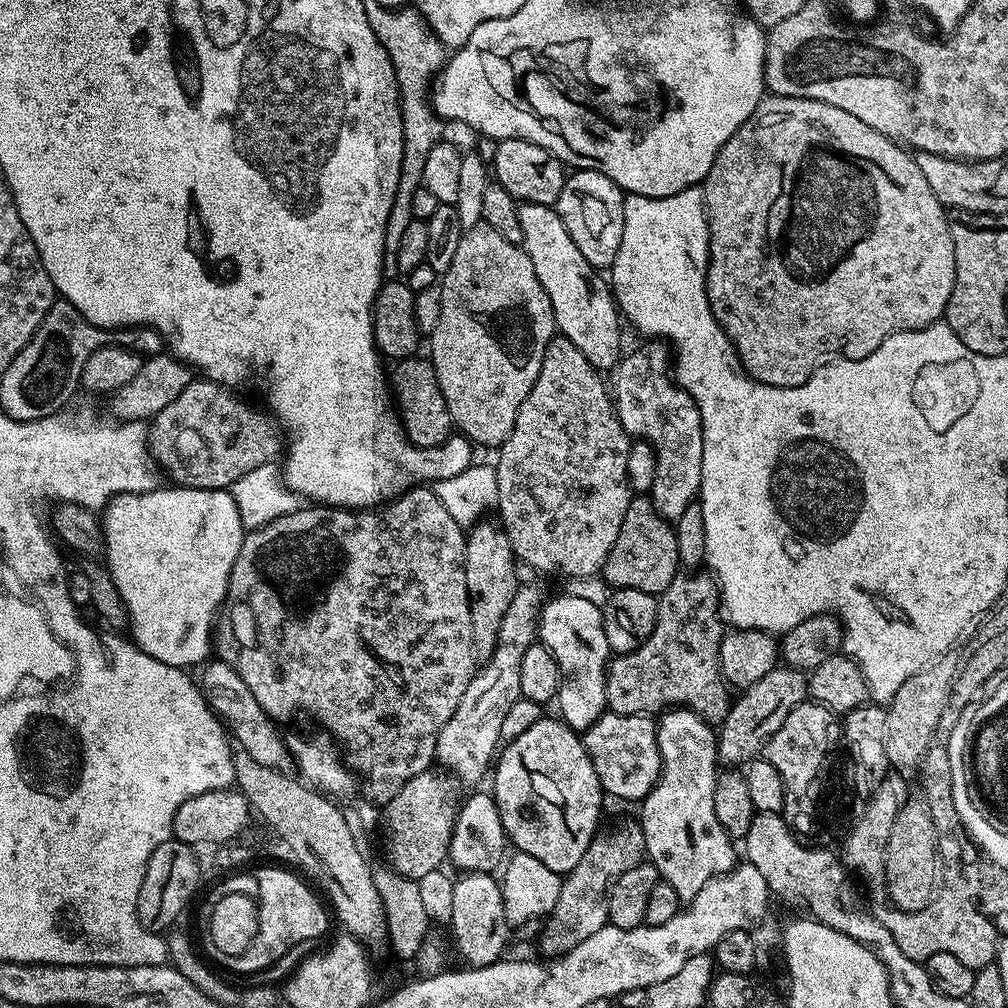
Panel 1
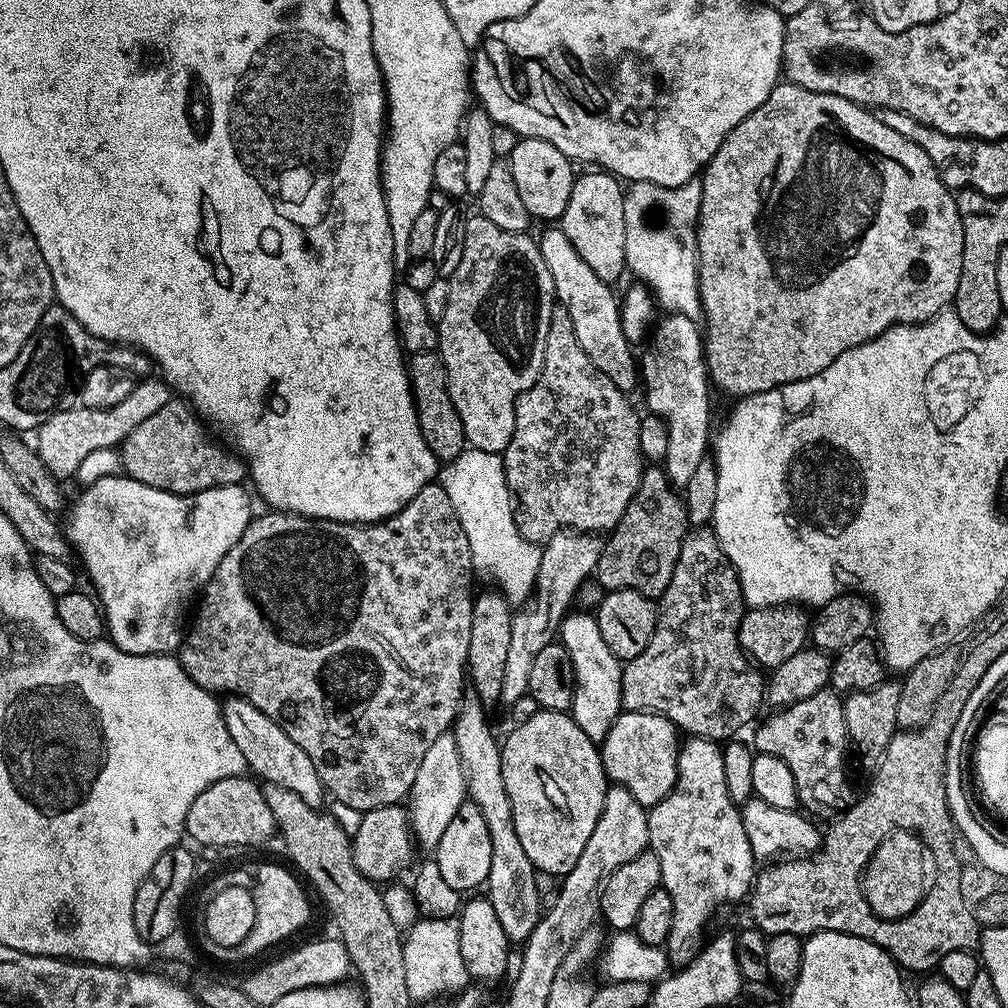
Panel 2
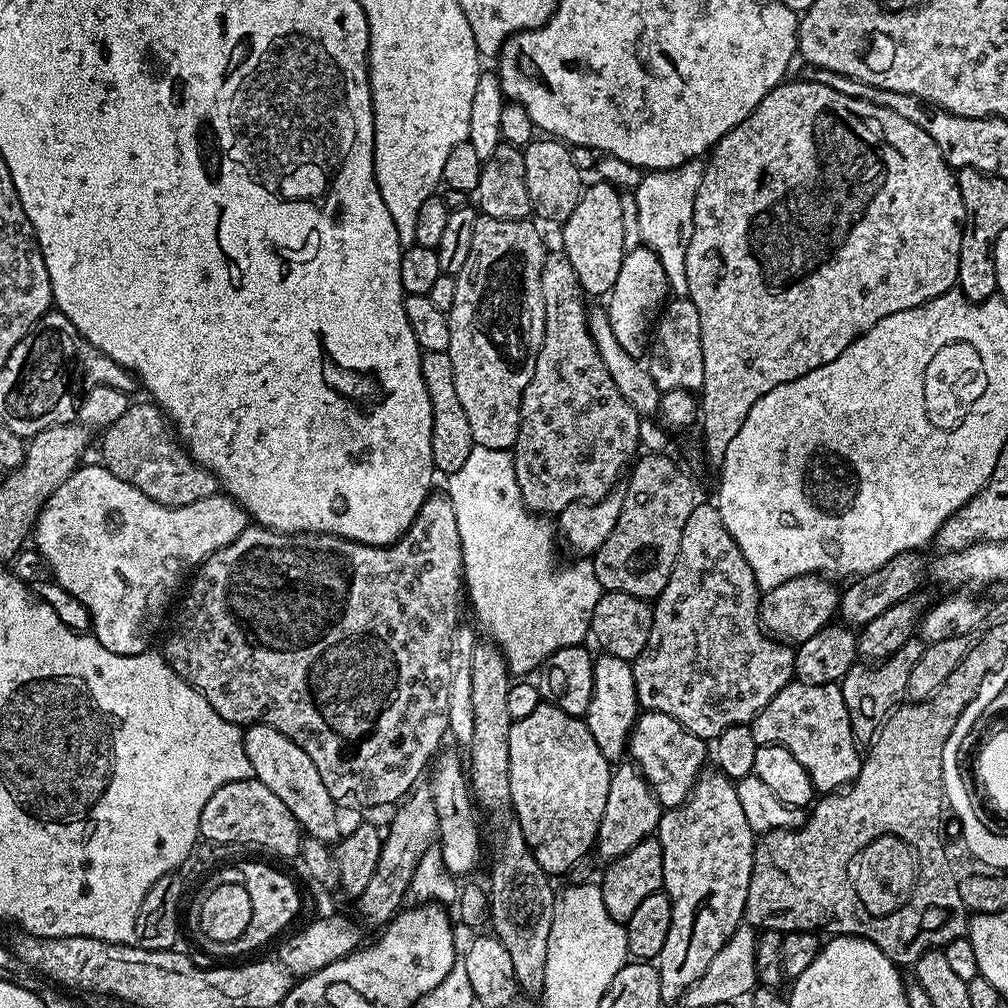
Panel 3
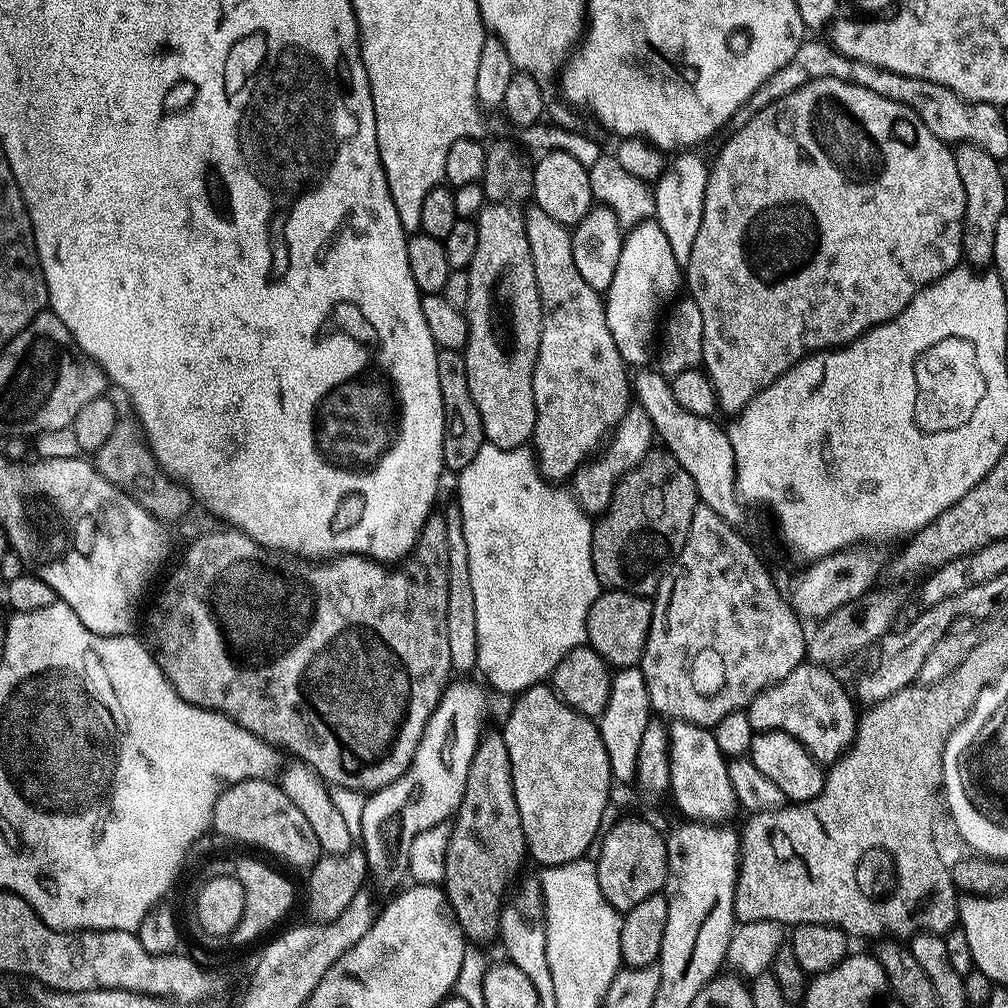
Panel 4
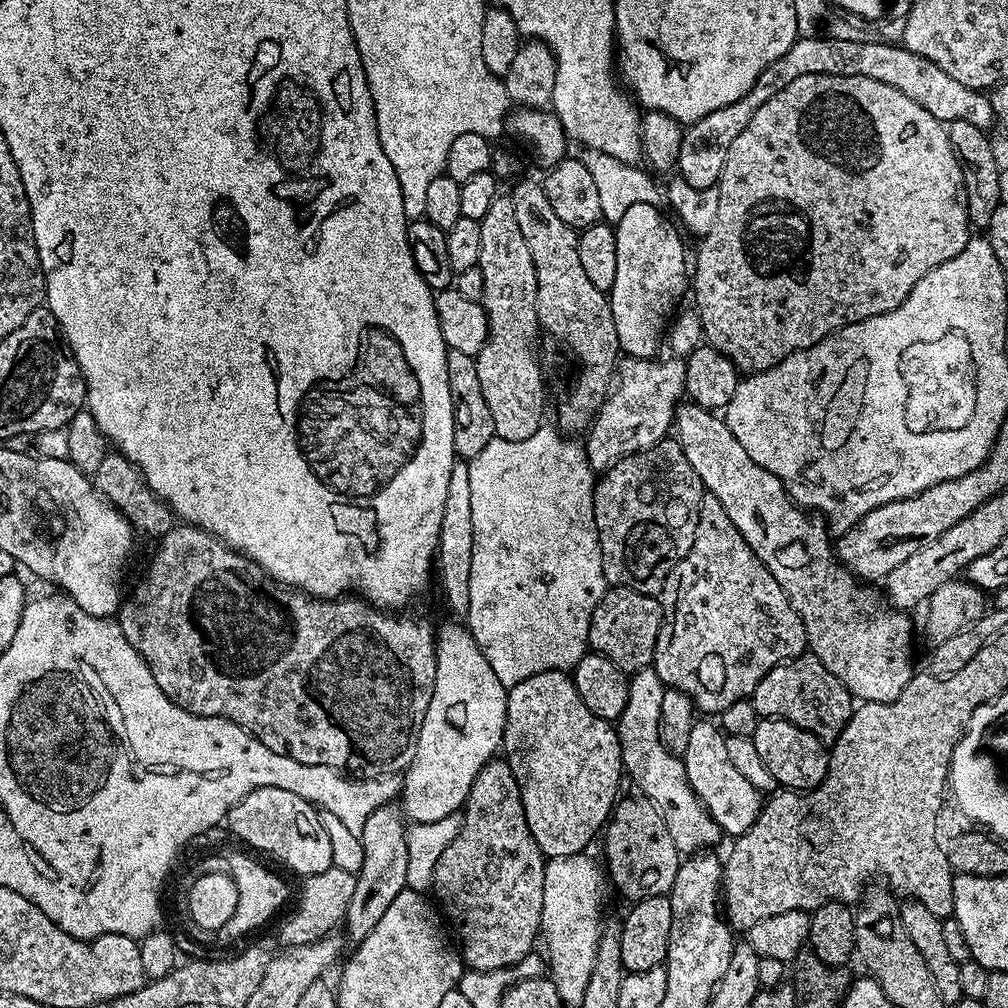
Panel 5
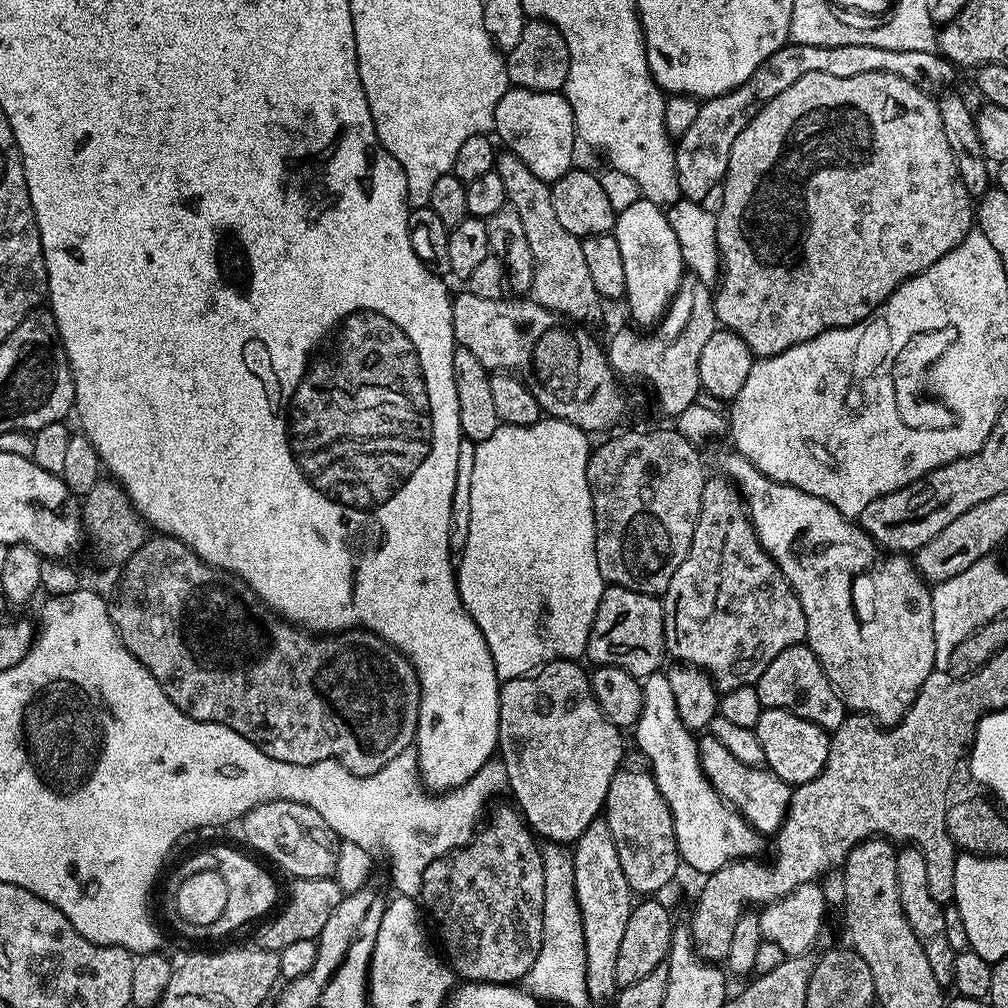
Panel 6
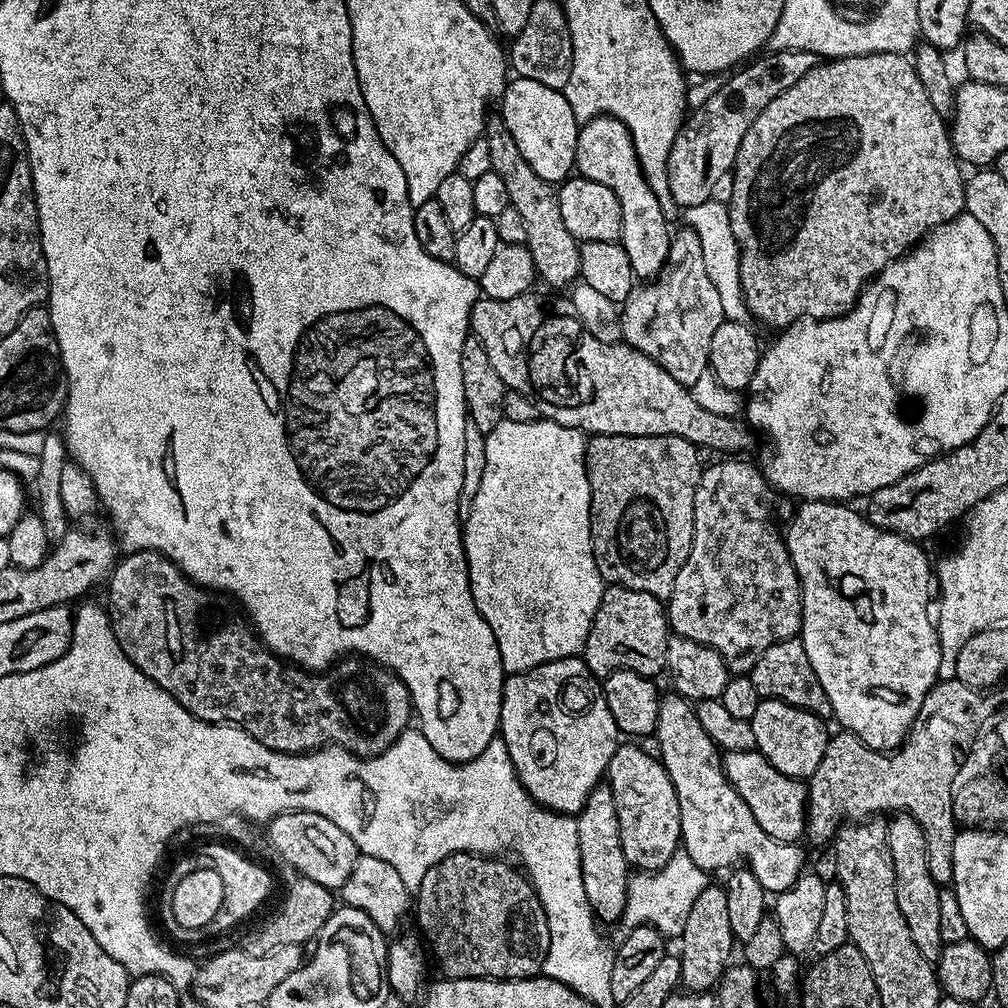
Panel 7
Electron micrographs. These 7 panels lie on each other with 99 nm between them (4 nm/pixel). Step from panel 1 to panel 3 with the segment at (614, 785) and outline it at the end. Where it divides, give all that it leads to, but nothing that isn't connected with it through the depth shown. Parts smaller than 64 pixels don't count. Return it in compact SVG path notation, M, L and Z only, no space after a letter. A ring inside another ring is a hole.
M641 711L632 728L632 736L628 739L627 755L631 763L640 769L640 773L652 787L661 809L677 808L688 797L692 788L705 771L706 741L690 734L670 714Z

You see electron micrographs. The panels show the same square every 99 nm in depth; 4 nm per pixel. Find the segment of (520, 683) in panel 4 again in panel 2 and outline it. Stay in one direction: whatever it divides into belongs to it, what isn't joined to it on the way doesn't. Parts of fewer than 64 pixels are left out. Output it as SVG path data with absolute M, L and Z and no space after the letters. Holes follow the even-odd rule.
M469 447L460 453L458 459L443 465L438 483L444 487L446 494L450 494L458 522L462 522L462 530L466 530L466 538L472 543L475 575L493 580L497 584L493 585L509 605L523 605L536 587L540 548L524 540L516 525L514 497L506 482L503 455Z

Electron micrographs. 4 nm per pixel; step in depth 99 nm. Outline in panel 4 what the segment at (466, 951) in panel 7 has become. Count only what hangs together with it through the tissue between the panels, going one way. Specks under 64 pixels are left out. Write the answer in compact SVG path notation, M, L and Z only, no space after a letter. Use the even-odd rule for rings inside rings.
M488 730L481 735L478 750L474 750L474 758L470 762L470 774L466 774L466 790L454 820L454 835L448 841L446 850L442 885L444 891L448 893L448 901L455 910L459 924L462 925L465 937L469 941L484 942L497 937L500 912L509 889L508 884L527 858L525 832L522 830L518 802L514 798L512 789L510 750L506 750L503 731Z

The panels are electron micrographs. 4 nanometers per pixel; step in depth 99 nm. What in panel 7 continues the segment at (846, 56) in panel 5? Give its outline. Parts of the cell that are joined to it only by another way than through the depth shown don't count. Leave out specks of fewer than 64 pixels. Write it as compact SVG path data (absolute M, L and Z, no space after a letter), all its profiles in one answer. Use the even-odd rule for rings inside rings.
M769 51L767 55L761 55L733 71L730 82L711 95L702 106L695 108L680 127L668 163L670 192L677 209L685 210L712 199L718 178L736 167L736 155L742 138L746 138L746 132L750 126L754 126L758 114L762 114L762 110L766 110L766 106L770 106L778 94L790 90L790 86L794 86L802 74L815 68L818 63L818 58L812 52Z

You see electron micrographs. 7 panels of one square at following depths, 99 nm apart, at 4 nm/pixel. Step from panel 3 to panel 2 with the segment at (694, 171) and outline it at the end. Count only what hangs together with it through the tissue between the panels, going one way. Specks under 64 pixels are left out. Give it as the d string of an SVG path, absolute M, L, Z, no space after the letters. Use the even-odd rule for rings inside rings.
M699 179L688 180L677 188L638 180L629 183L624 193L627 271L633 272L635 279L650 289L657 305L668 314L696 318L702 312L696 253L696 223L701 202Z

